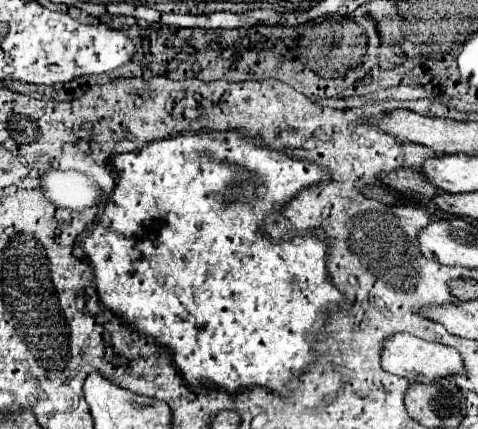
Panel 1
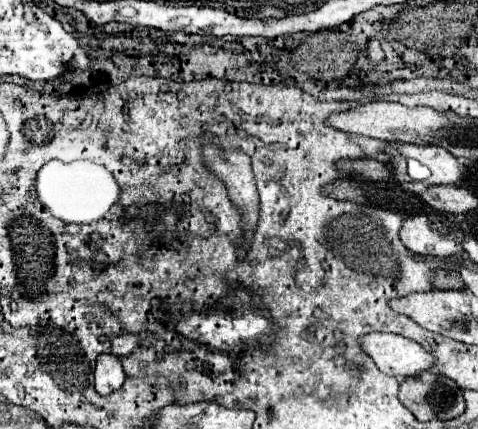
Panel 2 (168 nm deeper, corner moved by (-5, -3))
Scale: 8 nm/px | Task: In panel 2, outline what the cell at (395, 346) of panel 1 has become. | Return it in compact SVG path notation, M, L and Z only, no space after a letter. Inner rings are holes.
M372 332L362 336L360 344L384 374L398 380L418 376L436 364L434 354L404 336Z

